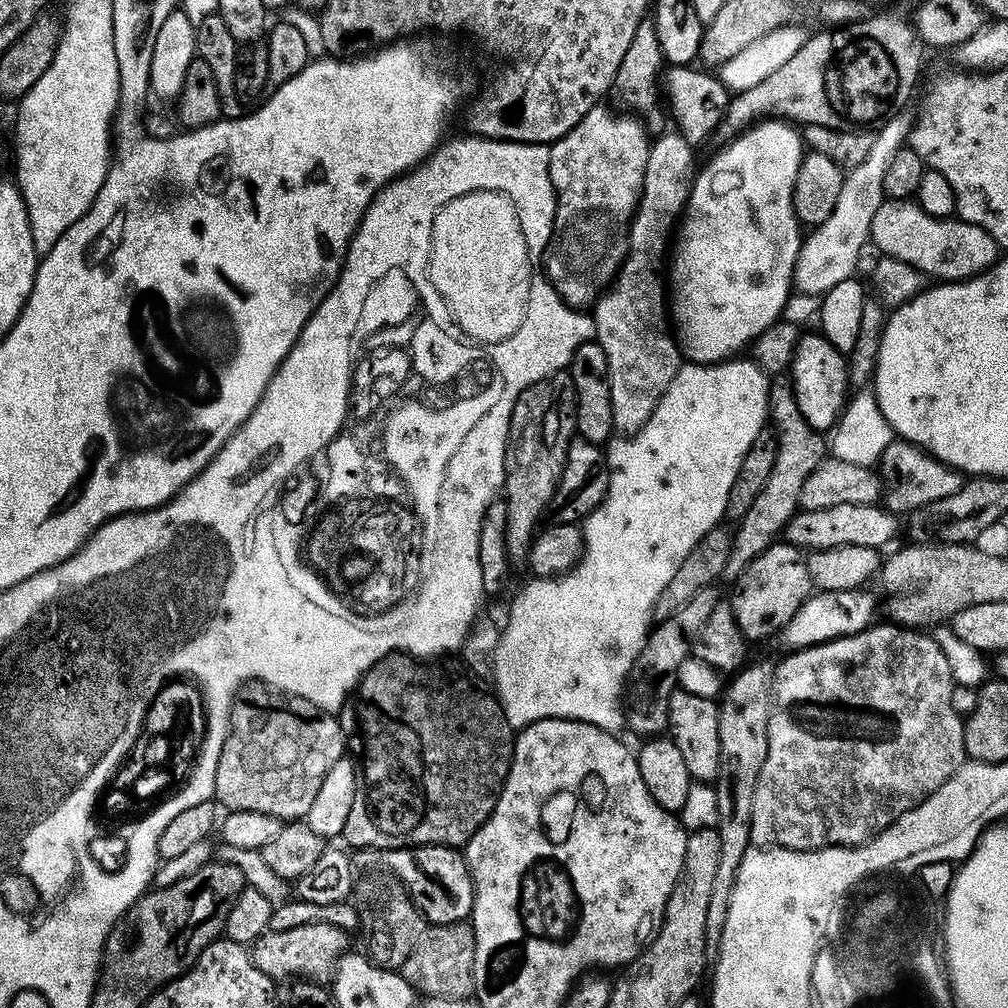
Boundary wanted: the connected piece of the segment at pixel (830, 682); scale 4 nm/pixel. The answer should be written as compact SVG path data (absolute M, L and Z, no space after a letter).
M886 624L882 625L881 628L871 626L867 630L858 632L853 636L844 636L837 640L830 640L824 644L818 644L816 647L793 651L791 653L792 657L789 658L783 668L780 668L778 674L777 708L774 710L773 718L769 723L769 749L766 752L766 760L762 765L762 770L760 775L758 775L757 785L754 789L753 816L750 818L749 838L755 847L814 850L815 848L851 848L857 844L863 844L864 841L872 839L883 828L889 828L902 814L906 814L906 810L910 810L914 806L921 804L924 800L928 800L930 794L934 794L934 790L938 790L938 786L942 786L942 782L946 782L966 763L966 753L964 751L964 726L966 720L963 715L960 717L960 712L956 709L955 702L952 701L952 682L954 682L954 675L950 662L947 661L946 654L942 654L942 650L936 644L936 641L932 639L931 635L925 634L923 631L901 630L896 626L891 627Z

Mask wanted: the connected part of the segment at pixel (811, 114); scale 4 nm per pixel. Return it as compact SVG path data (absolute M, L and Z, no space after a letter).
M830 30L813 31L808 40L788 62L760 84L735 93L725 110L725 114L716 131L717 138L727 142L757 120L770 118L783 119L796 126L817 124L840 130L840 120L830 112L822 92L822 72L826 58L830 56L832 40Z

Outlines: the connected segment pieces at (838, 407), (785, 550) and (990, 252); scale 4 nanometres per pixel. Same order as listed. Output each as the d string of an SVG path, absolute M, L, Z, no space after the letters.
M814 330L809 336L801 335L793 350L790 377L798 410L802 410L802 418L806 418L806 422L810 422L814 429L831 429L840 419L850 396L845 353L832 345L819 331Z
M775 542L749 562L730 590L730 607L740 626L740 633L745 641L753 642L779 637L798 614L799 608L813 595L814 587L805 553L790 543Z
M891 202L881 204L878 214L874 214L870 237L871 243L876 243L877 253L898 258L898 262L910 262L910 266L924 273L925 277L940 276L936 278L944 282L959 282L971 276L980 276L996 263L1002 252L996 239L982 230L982 226L964 228L964 220L959 218L941 218L938 224L934 224L934 234L928 238L922 238L922 232L916 232L918 236L908 236L898 230L898 206Z

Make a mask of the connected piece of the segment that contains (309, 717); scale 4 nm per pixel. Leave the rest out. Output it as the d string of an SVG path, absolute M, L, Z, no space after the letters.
M279 690L268 692L260 692L249 700L237 699L228 713L228 733L214 762L215 799L219 807L228 812L250 810L258 814L270 814L281 822L303 821L326 774L330 774L330 766L345 759L346 733L333 713L314 706L314 702Z

